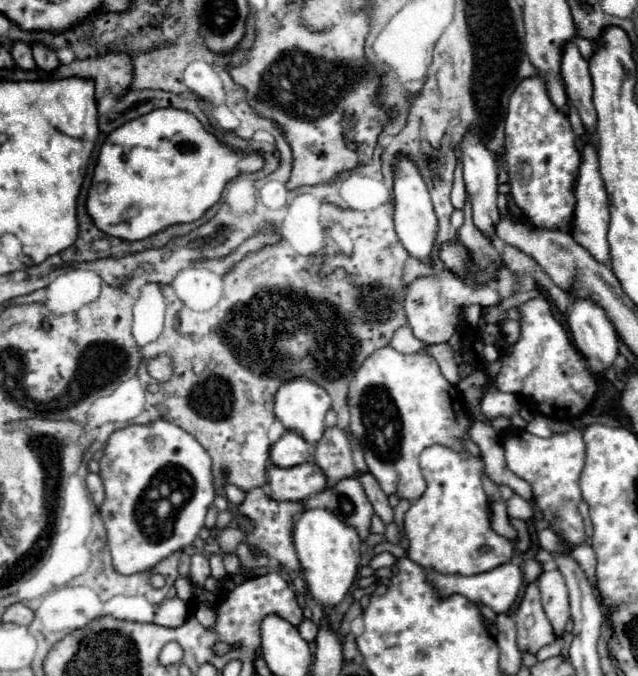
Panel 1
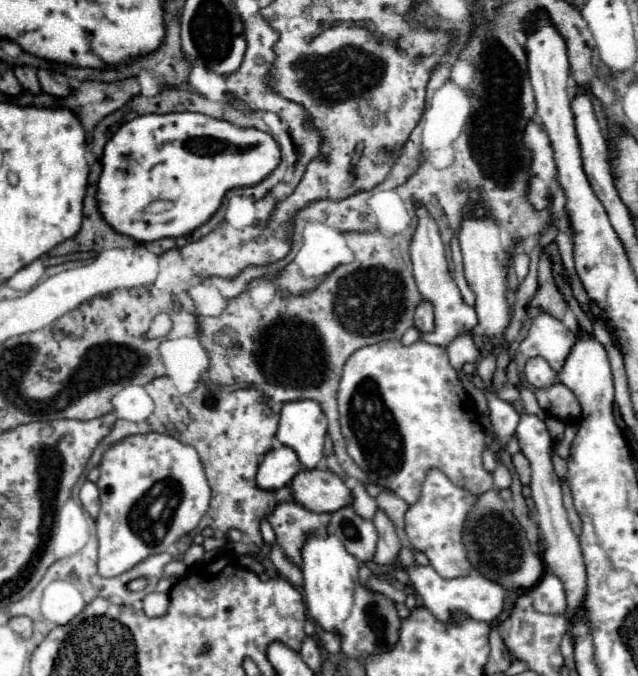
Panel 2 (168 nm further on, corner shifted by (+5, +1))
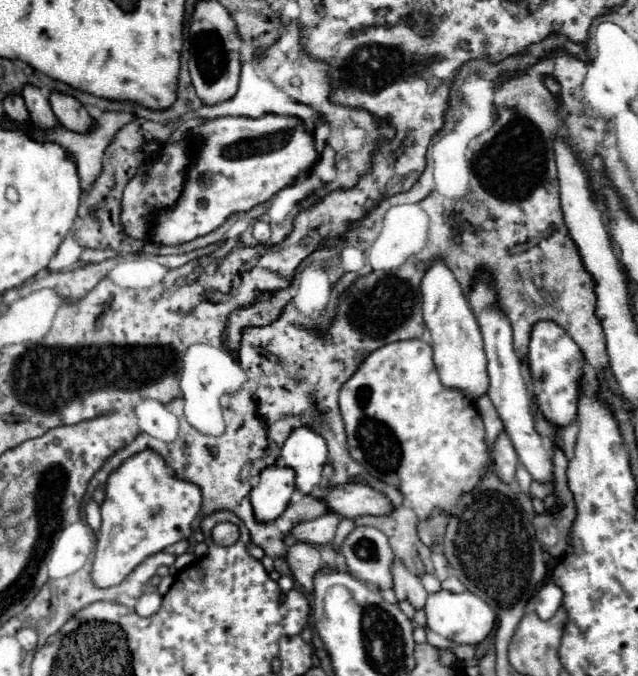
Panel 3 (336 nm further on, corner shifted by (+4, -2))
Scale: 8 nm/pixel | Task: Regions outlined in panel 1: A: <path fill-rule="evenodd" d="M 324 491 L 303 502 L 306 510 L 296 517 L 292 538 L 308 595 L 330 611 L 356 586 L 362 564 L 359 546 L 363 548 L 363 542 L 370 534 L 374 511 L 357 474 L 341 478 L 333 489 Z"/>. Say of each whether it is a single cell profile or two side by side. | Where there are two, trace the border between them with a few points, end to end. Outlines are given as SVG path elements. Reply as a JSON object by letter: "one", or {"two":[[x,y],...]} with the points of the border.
{"A":{"two":[[306,508],[324,506],[330,509],[345,523],[351,525],[363,541]]}}

